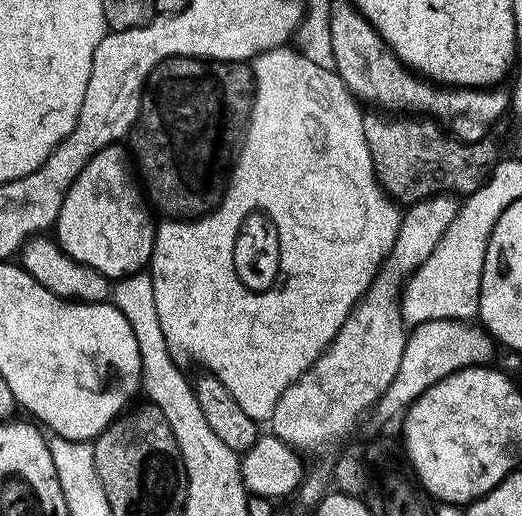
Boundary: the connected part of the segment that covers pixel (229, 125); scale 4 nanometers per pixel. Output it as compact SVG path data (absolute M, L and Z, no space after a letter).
M168 57L153 67L151 75L144 82L144 92L140 94L140 114L136 116L136 124L132 126L130 153L134 158L139 180L146 190L147 200L157 214L159 214L158 212L165 213L163 215L165 218L174 221L195 221L198 217L208 216L223 201L224 191L228 187L230 170L238 153L242 134L248 124L248 116L252 113L252 94L255 92L256 83L252 79L252 66L243 61L209 61L198 57Z

